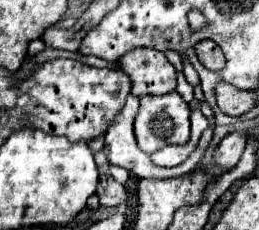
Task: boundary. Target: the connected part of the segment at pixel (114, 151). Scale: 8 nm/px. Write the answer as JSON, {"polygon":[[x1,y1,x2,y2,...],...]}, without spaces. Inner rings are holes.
{"polygon":[[131,94,131,96,127,98,123,110,121,110,119,116,117,116,117,122,109,128,109,132,107,132,107,136,105,136,105,150,103,150,103,152,105,152,105,156,107,156,107,160,109,160,111,164,129,170,129,174,131,174,131,176,137,176,137,178,173,178,173,176,187,174,187,172,191,172,193,168,197,168,197,164,201,164,203,154,205,154,205,150,207,150,207,146,209,146,213,138,212,128,209,127,203,132,203,138,199,140,199,146,197,146,195,152,187,158,187,162,183,162,181,166,169,168,169,170,167,170,167,168,155,168,155,166,151,164,149,156,147,156,143,150,139,150,137,140,135,140,135,134,133,134,133,122,135,122,135,114,137,114,137,110,139,110,139,98]]}

